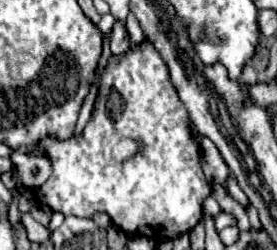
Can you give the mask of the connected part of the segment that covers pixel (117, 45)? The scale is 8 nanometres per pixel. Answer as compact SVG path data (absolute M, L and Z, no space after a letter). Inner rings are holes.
M115 22L113 34L111 34L111 52L113 54L125 54L129 50L129 36L121 22Z

